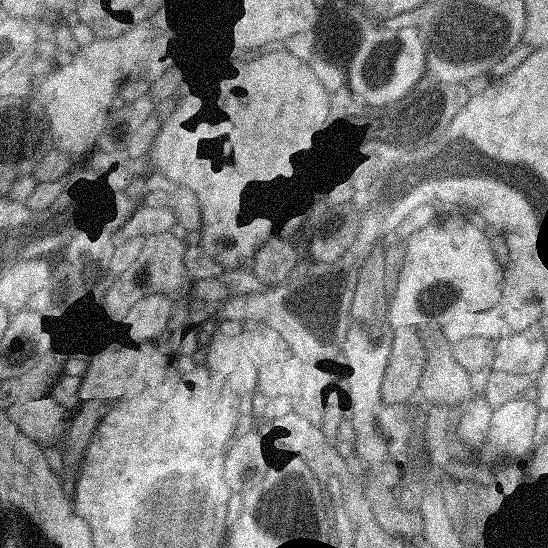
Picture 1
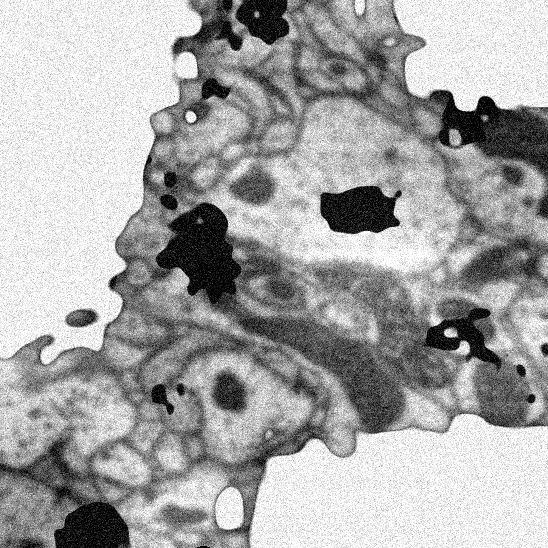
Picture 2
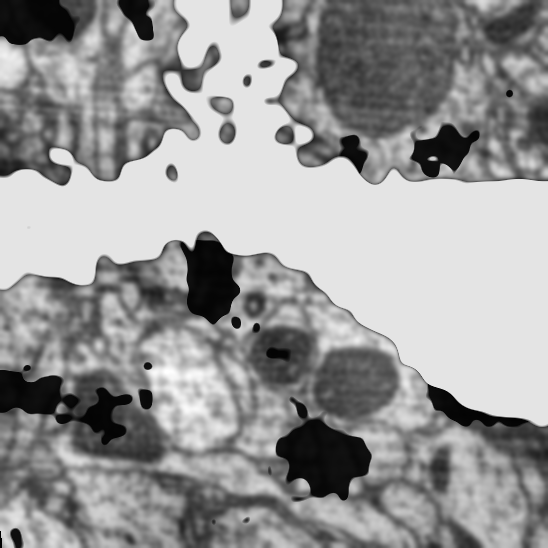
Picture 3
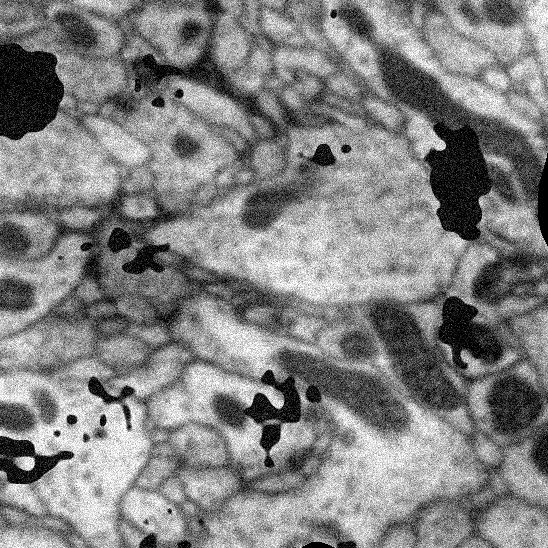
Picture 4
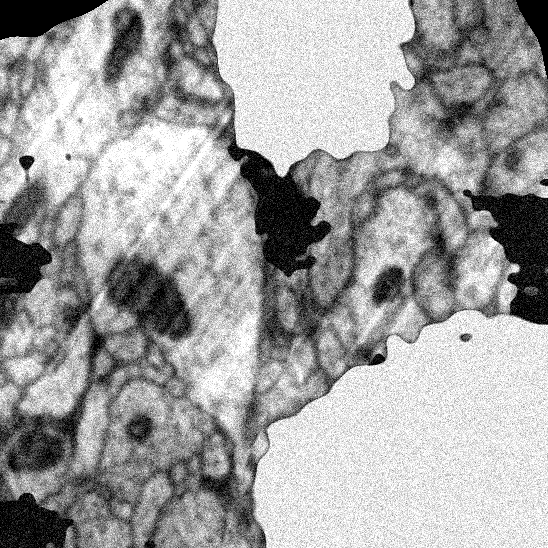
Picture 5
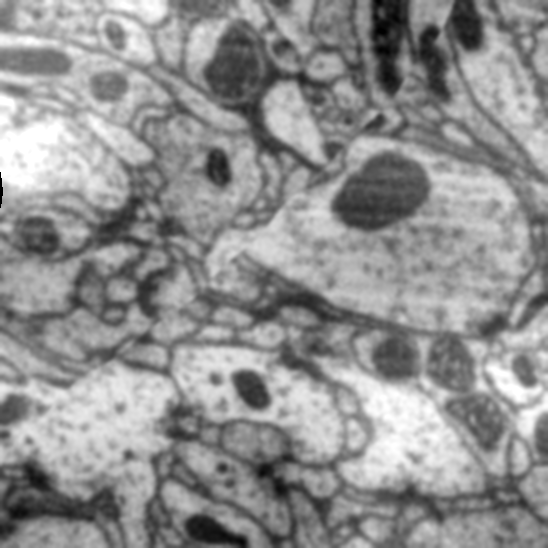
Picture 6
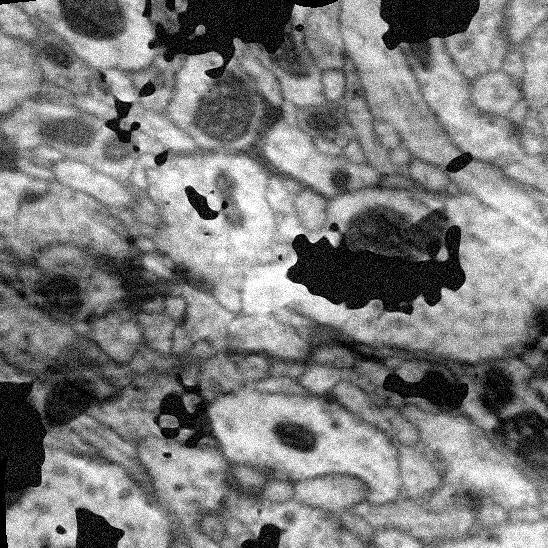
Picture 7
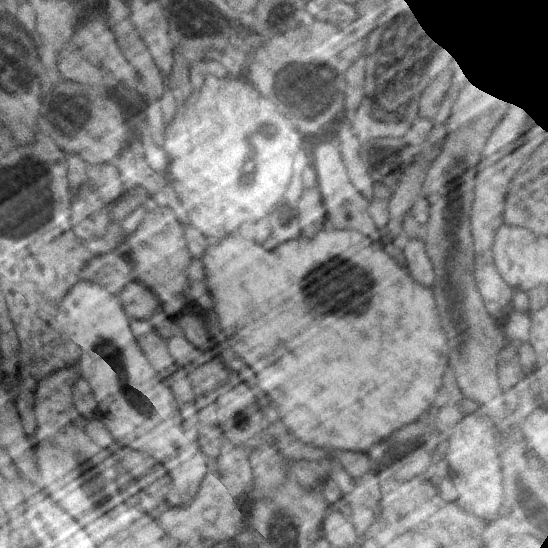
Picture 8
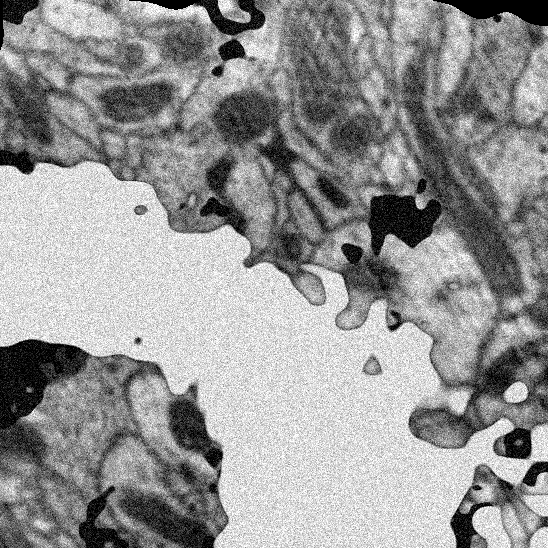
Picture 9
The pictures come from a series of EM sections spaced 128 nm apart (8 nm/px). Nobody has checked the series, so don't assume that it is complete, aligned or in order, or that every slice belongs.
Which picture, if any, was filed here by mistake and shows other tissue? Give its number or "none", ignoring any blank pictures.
3

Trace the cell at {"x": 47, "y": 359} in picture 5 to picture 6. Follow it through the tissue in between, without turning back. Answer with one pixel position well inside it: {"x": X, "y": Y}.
{"x": 327, "y": 65}

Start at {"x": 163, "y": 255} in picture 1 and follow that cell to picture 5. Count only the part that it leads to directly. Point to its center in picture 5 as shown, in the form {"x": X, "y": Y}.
{"x": 149, "y": 429}

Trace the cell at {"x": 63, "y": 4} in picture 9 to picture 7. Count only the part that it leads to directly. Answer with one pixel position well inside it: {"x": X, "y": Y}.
{"x": 16, "y": 23}

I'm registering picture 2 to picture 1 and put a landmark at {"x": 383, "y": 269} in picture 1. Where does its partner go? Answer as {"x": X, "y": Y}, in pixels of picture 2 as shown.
{"x": 255, "y": 352}

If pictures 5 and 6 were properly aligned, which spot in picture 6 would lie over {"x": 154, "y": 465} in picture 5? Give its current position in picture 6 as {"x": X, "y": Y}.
{"x": 180, "y": 172}

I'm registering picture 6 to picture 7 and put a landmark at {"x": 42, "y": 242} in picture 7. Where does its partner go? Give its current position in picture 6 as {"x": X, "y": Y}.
{"x": 27, "y": 171}

